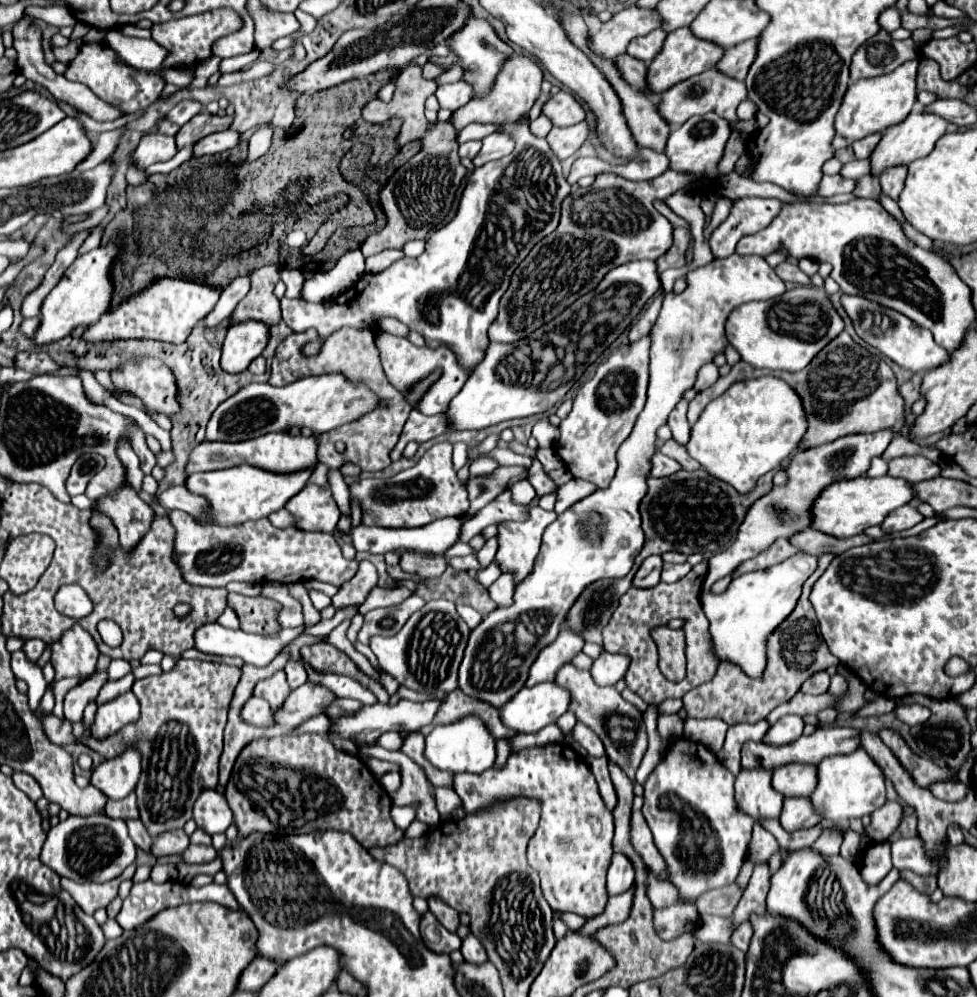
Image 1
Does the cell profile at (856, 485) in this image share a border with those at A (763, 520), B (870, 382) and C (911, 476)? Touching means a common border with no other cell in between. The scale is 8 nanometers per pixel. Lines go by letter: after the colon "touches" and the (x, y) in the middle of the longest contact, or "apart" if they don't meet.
A: touches (824, 488)
B: apart
C: touches (899, 478)

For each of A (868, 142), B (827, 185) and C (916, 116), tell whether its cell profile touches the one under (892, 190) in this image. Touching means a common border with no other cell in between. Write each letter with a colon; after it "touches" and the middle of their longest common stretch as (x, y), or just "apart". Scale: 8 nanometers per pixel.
A: apart
B: apart
C: touches (892, 166)

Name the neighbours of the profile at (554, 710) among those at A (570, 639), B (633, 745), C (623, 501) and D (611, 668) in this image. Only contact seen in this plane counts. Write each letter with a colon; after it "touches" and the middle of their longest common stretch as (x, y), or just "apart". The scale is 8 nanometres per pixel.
A: touches (539, 683)
B: touches (566, 691)
C: touches (511, 698)
D: apart

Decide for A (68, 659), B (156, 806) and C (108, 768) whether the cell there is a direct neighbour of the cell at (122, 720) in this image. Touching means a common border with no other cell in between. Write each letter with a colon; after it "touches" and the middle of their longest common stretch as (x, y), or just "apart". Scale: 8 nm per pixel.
A: apart
B: touches (123, 727)
C: apart

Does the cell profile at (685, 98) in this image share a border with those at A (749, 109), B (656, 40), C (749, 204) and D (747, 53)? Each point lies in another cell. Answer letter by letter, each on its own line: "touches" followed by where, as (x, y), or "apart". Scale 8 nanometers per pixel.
A: touches (737, 108)
B: apart
C: apart
D: touches (727, 75)

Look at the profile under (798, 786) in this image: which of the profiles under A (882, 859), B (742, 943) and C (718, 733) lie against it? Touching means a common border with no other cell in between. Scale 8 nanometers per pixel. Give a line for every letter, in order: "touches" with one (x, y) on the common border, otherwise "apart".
A: apart
B: apart
C: apart

